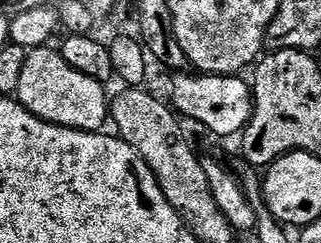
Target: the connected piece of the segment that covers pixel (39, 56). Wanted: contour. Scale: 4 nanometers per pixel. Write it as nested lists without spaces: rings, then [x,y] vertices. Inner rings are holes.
[[[53,46],[37,47],[29,52],[18,84],[26,95],[21,96],[23,106],[29,107],[45,123],[71,127],[77,131],[101,132],[110,119],[111,100],[106,99],[106,87],[100,80],[77,72]]]

